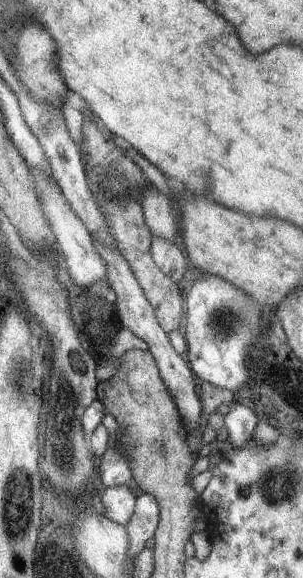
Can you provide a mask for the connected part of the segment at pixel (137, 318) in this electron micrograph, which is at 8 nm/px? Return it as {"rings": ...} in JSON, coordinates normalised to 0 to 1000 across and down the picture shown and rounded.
{"rings":[[[297,405],[310,431],[333,441],[353,465],[356,493],[373,500],[380,517],[380,545],[403,566],[426,569],[455,587],[469,587],[482,593],[488,609],[515,626],[535,659],[587,709],[597,721],[597,732],[617,746],[617,753],[653,739],[653,721],[660,721],[663,697],[647,687],[640,675],[640,659],[634,657],[634,644],[607,628],[607,621],[594,612],[574,607],[561,597],[558,587],[538,569],[521,562],[505,535],[488,521],[479,519],[475,509],[442,474],[429,469],[416,450],[389,438],[389,434],[363,434],[343,427],[317,412]]]}

